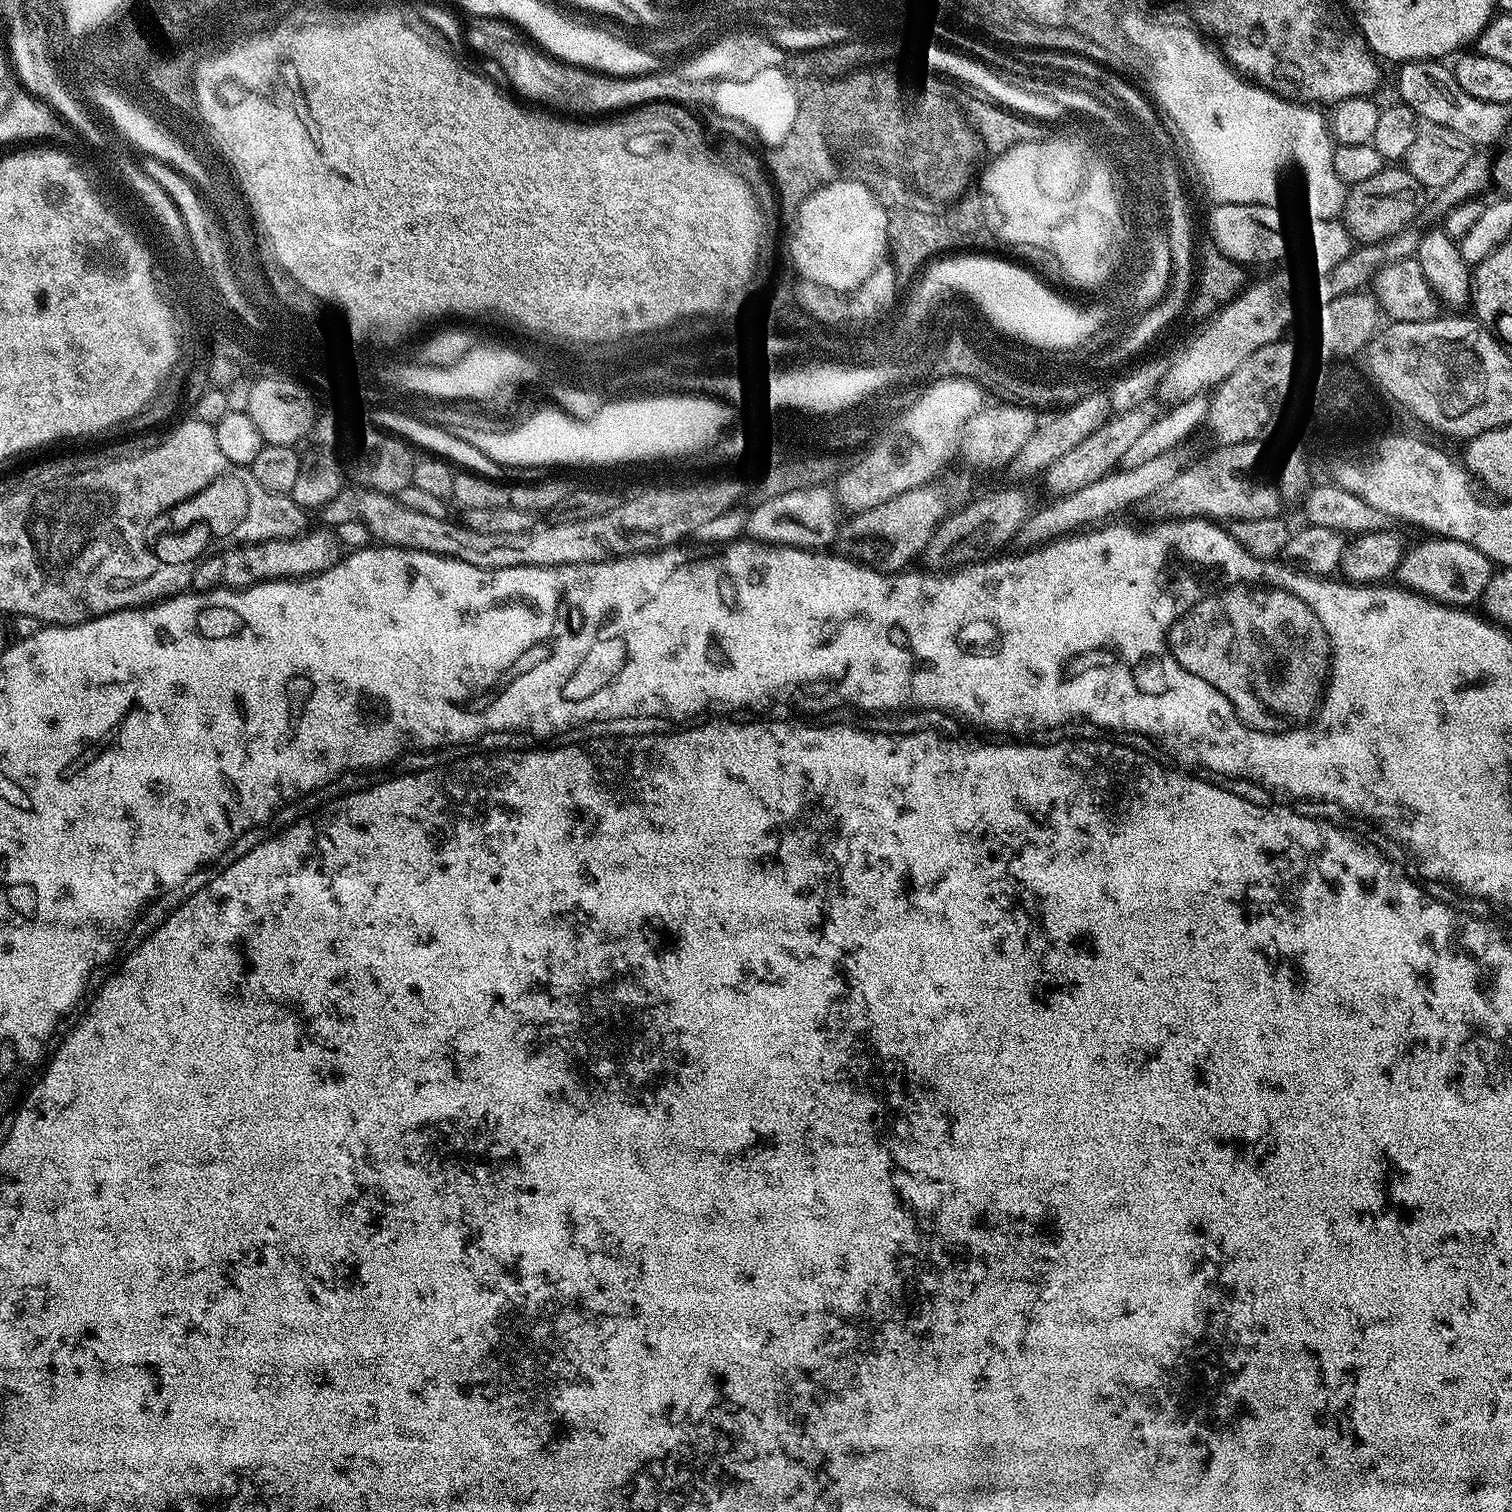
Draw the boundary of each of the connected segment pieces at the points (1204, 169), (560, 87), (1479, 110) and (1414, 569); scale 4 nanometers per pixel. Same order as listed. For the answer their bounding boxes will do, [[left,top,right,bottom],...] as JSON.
[[1152,28,1346,221],[464,16,626,116],[1396,60,1509,145],[1398,538,1494,606]]

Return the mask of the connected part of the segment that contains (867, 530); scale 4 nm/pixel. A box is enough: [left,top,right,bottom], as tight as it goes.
[855,486,950,572]

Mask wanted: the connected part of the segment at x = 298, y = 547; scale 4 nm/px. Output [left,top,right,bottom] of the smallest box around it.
[223,526,346,589]

